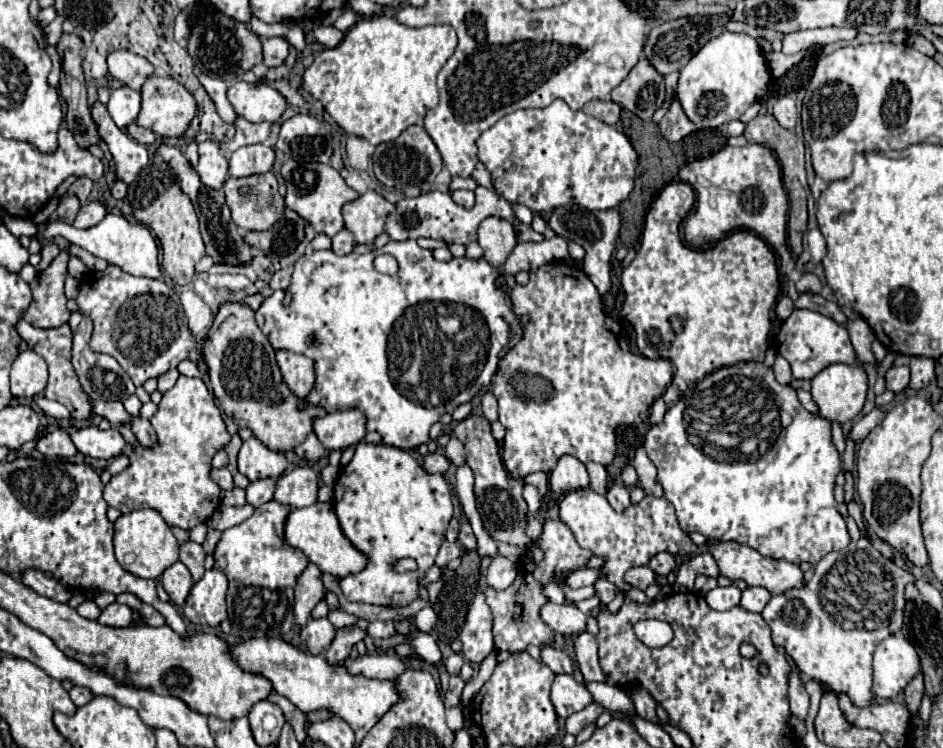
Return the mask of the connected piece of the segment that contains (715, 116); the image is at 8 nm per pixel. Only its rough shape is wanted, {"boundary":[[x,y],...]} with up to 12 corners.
{"boundary":[[722,32],[682,68],[676,98],[700,128],[764,96],[766,58]]}

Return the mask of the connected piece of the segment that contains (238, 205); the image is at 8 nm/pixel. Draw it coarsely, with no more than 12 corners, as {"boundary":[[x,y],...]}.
{"boundary":[[272,172],[228,178],[232,220],[268,230],[284,212]]}

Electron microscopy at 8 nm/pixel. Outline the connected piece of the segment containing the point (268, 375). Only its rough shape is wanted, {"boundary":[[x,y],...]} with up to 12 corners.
{"boundary":[[246,304],[204,344],[226,416],[292,450],[322,406],[300,408]]}

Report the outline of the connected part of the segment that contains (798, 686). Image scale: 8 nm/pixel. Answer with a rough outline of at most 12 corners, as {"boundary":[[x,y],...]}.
{"boundary":[[794,670],[788,676],[792,714],[806,718],[810,698]]}

